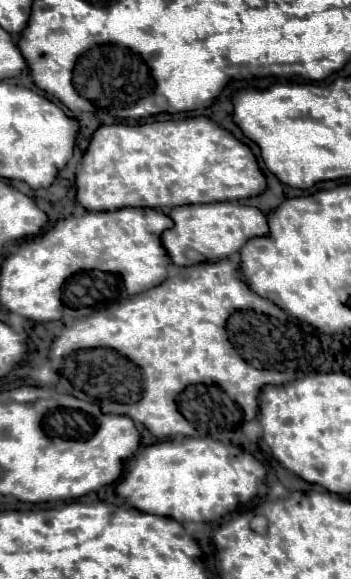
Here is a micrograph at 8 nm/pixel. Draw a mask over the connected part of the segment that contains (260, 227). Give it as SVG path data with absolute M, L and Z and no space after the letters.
M235 201L173 207L169 217L175 221L175 225L163 233L163 245L175 265L213 263L237 253L247 243L247 239L269 235L267 217L257 207L241 205Z

